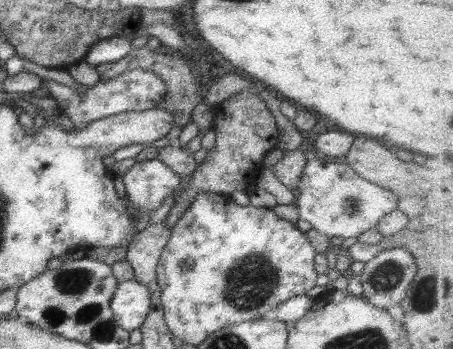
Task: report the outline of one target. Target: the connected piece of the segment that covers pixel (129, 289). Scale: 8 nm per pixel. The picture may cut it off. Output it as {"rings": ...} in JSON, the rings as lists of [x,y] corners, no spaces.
{"rings":[[[134,279],[118,282],[109,302],[115,326],[138,330],[150,311],[149,290]]]}

